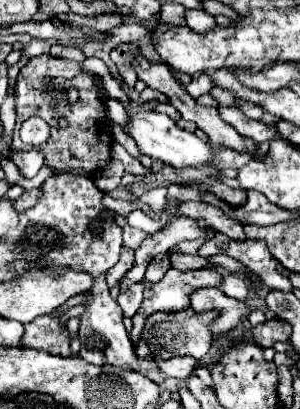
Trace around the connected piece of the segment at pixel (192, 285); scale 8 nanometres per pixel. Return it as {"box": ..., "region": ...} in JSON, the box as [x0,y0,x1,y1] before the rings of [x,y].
{"box":[131,268,221,346],"region":[[[169,268],[159,282],[145,286],[145,298],[141,302],[141,308],[133,316],[133,330],[131,330],[133,346],[137,346],[137,338],[143,332],[147,316],[151,316],[157,310],[161,312],[183,310],[189,306],[189,294],[193,290],[205,286],[217,286],[219,282],[221,274],[215,268],[201,268],[189,272]]]}

